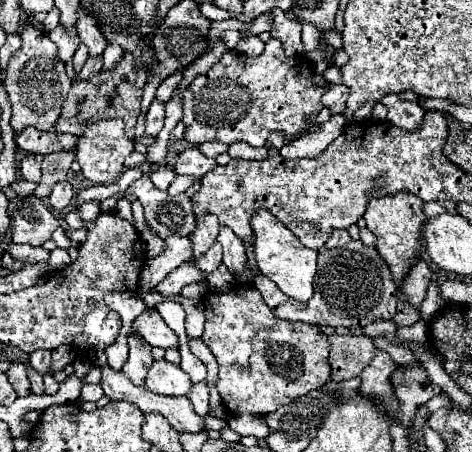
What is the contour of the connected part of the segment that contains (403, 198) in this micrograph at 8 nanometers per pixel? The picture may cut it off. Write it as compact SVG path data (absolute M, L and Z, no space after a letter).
M399 191L393 195L381 195L375 199L371 197L367 211L363 215L367 221L367 229L377 237L377 251L381 253L385 263L389 263L397 285L421 255L421 225L427 221L421 207L423 207L423 201L417 195Z

